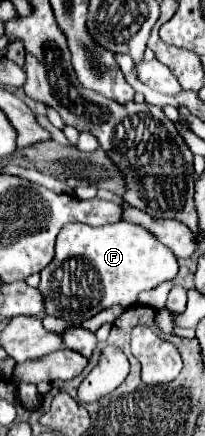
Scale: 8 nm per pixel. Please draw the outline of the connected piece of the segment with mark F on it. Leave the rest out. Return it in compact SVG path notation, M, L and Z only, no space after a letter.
M121 220L95 228L71 222L65 224L57 236L55 258L41 270L39 290L45 296L47 314L81 324L113 304L123 308L135 304L139 292L151 290L165 280L173 280L177 272L179 264L173 252L139 224Z

